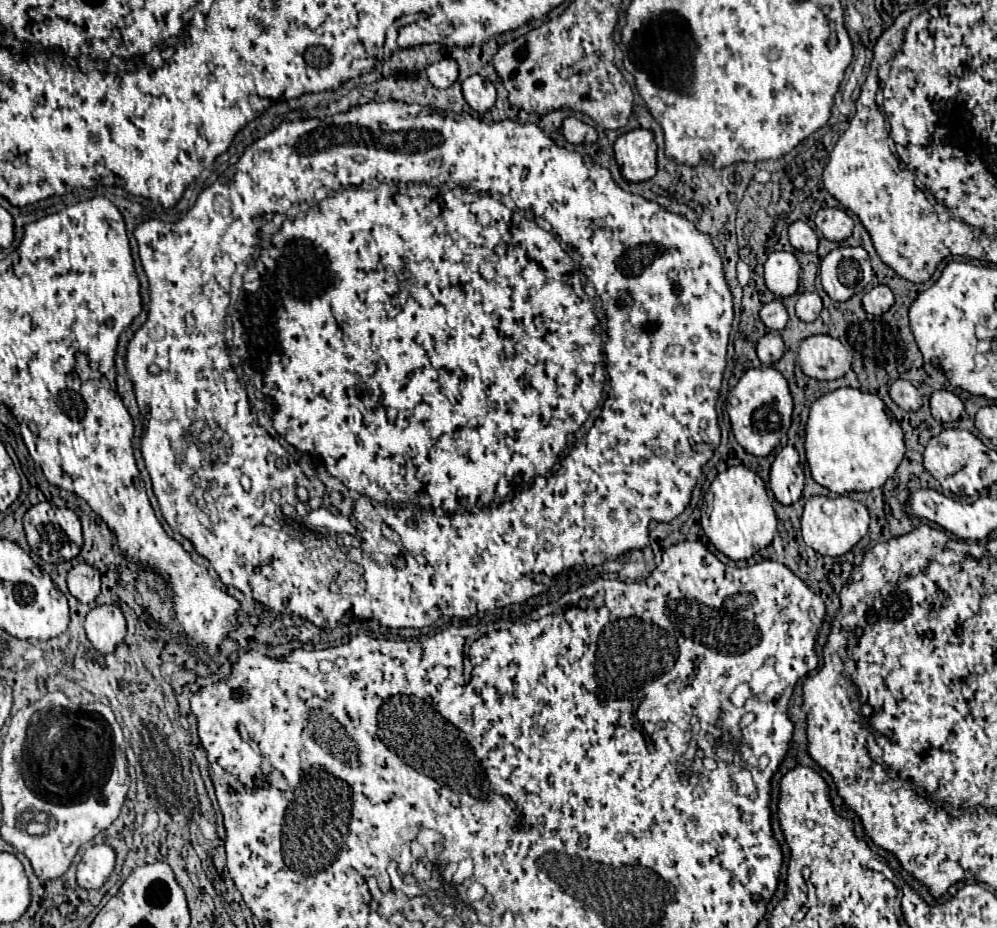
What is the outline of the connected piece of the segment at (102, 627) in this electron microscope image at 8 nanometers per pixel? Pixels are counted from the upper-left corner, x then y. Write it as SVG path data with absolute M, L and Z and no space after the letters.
M96 606L88 612L84 630L92 646L100 654L114 652L126 636L126 620L118 606Z

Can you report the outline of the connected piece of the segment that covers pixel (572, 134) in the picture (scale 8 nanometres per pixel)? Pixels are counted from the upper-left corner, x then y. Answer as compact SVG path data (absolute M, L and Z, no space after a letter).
M566 118L562 124L562 134L570 144L592 144L596 142L598 134L592 126L576 120L576 118Z

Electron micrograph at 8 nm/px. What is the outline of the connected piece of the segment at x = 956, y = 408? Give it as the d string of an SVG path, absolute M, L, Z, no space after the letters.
M948 390L934 392L930 398L930 408L932 408L932 416L940 422L946 422L946 424L958 420L964 412L962 400Z

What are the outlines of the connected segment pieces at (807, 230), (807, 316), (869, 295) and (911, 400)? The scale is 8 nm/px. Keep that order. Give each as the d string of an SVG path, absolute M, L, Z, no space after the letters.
M794 222L788 230L790 234L790 244L798 252L816 252L818 248L818 236L814 228L810 228L806 222Z
M804 292L796 302L796 314L802 322L814 322L822 310L822 300L816 292Z
M874 286L862 298L864 310L868 314L872 314L872 316L880 316L880 314L888 312L892 304L894 304L894 294L892 294L892 290L888 286Z
M902 378L890 386L890 398L906 412L916 412L922 406L922 394L908 380Z

